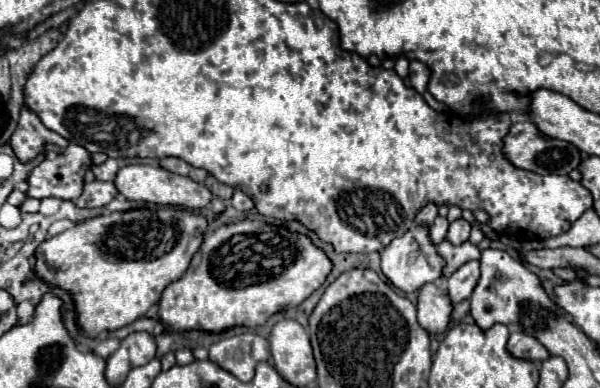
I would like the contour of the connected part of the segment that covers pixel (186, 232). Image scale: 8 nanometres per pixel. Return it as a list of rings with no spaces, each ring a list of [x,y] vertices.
[[[158,207],[158,209],[134,209],[122,213],[102,213],[84,223],[76,223],[60,235],[44,241],[36,251],[36,275],[48,281],[52,287],[62,287],[72,293],[78,325],[88,337],[98,337],[102,331],[116,331],[138,317],[144,317],[162,297],[164,289],[178,281],[194,253],[202,247],[208,219],[192,209],[184,207]]]

